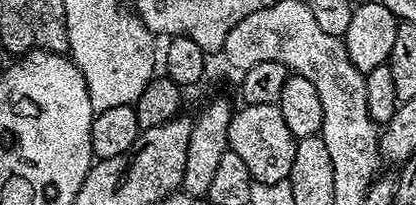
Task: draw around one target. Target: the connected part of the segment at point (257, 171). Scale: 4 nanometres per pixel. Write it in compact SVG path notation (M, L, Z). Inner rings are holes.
M278 104L246 105L231 114L227 148L249 167L252 182L277 183L288 180L293 167L293 155L297 138L289 131Z

